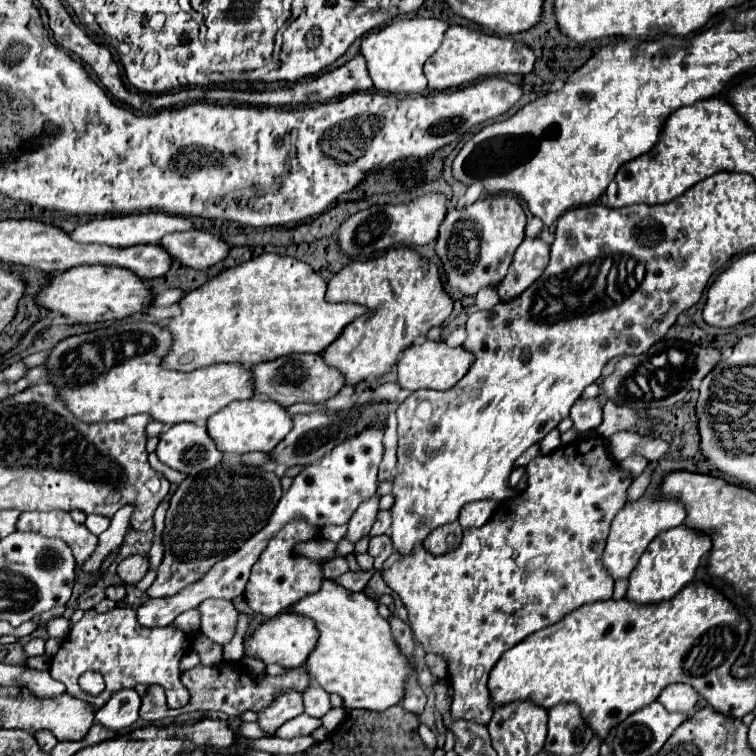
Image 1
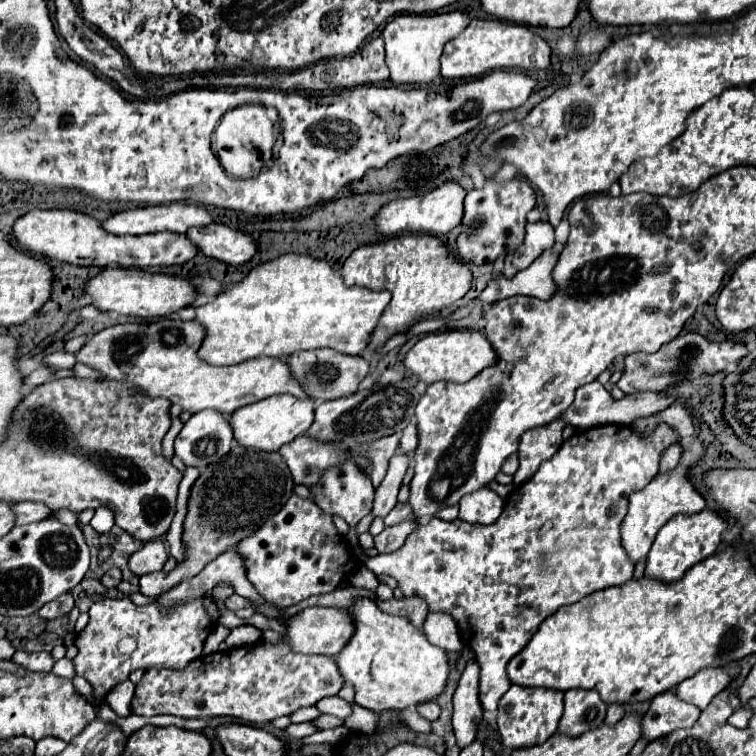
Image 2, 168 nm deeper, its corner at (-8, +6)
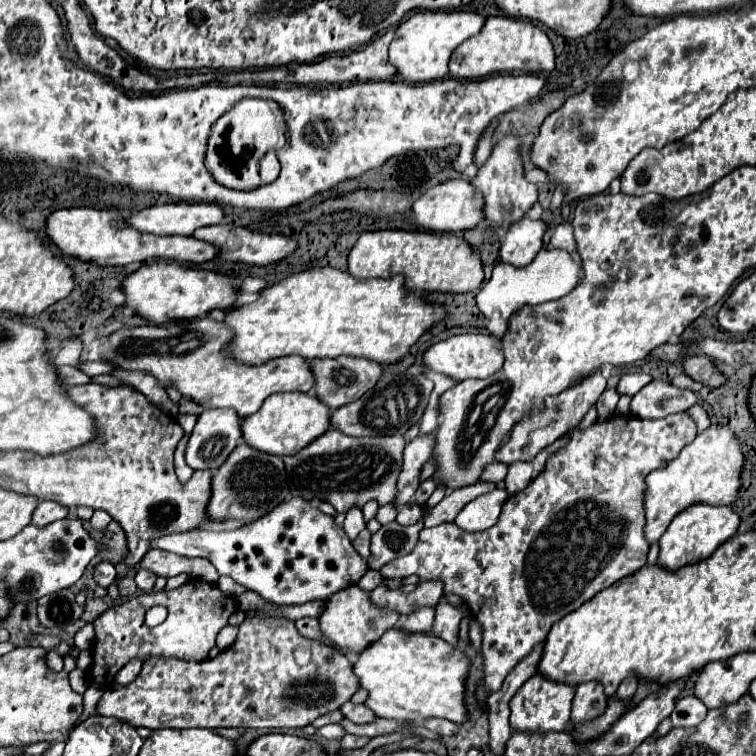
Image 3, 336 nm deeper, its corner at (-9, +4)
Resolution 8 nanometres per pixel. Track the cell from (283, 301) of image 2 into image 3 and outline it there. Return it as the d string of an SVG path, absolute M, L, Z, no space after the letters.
M314 268L286 276L284 280L268 286L260 292L258 300L252 304L236 306L226 310L224 324L232 330L232 340L224 346L226 354L234 356L240 364L262 364L272 358L298 354L304 360L314 358L338 358L356 356L368 358L378 364L398 362L410 346L436 322L444 318L444 310L434 304L426 304L404 288L404 276L394 278L374 278L374 280L354 280L348 272L336 268Z

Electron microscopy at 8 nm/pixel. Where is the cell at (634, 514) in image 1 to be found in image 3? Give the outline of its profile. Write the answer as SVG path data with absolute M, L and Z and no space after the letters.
M710 426L702 434L696 436L692 444L688 444L678 458L674 458L662 470L654 470L646 476L644 490L644 538L654 544L664 534L672 518L686 510L692 504L710 504L710 506L726 506L730 504L740 488L740 470L742 470L742 450L738 448L738 438L730 428Z

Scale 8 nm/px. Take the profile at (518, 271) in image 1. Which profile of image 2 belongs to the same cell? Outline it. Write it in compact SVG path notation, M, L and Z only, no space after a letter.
M533 222L525 224L525 238L517 252L507 254L505 258L505 270L503 274L507 278L515 276L519 270L527 268L535 258L541 256L543 250L551 248L555 244L553 238L553 226L549 222Z

